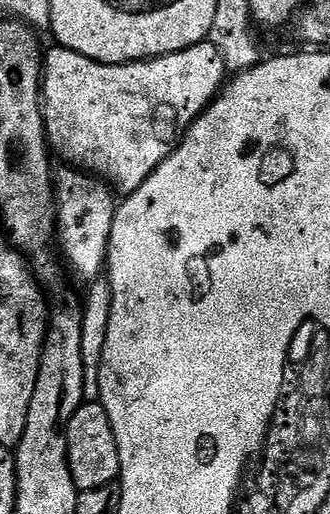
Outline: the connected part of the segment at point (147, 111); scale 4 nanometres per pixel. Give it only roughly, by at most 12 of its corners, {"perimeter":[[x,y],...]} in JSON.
{"perimeter":[[208,40],[42,58],[48,145],[132,194],[226,82]]}

